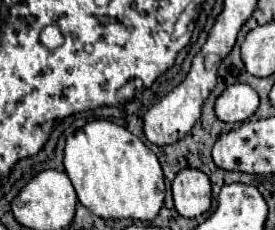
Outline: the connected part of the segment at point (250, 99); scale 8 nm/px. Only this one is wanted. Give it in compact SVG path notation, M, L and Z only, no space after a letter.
M245 83L227 85L215 101L215 115L225 123L241 123L259 107L257 93Z

